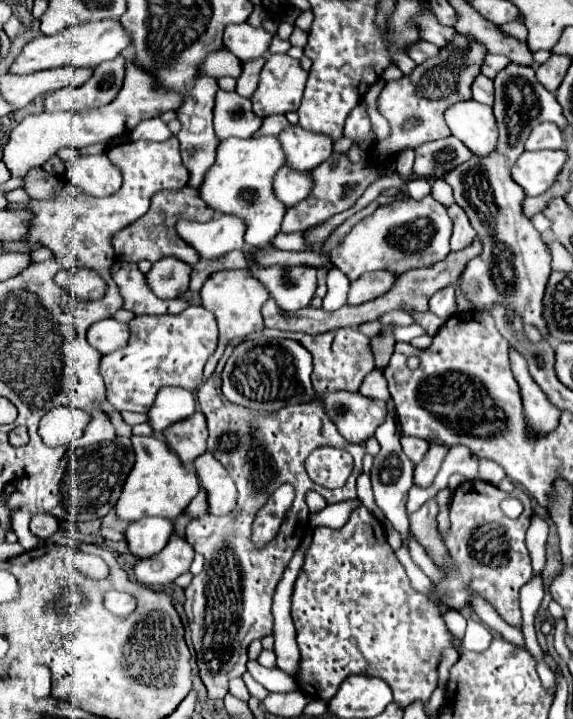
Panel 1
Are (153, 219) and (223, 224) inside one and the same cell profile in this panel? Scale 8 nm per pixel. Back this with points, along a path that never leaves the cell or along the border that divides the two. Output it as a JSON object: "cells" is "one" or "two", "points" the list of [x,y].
{"cells":"two","points":[[202,258],[194,247],[191,247],[183,238],[180,238],[176,226],[182,220],[206,223],[216,216],[217,213]]}

